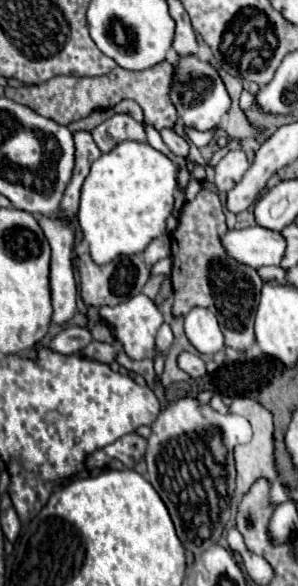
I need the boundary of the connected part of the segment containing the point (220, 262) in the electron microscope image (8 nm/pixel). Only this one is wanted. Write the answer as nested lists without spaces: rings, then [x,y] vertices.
[[[202,188],[198,192],[198,196],[194,198],[194,202],[186,202],[182,214],[180,214],[180,222],[176,232],[170,236],[172,238],[172,286],[174,286],[174,314],[184,316],[188,314],[194,306],[204,306],[208,310],[212,310],[212,314],[218,316],[218,322],[222,326],[222,334],[226,340],[226,346],[234,348],[234,350],[250,350],[254,346],[254,316],[256,316],[256,308],[258,308],[258,300],[260,300],[260,290],[262,290],[262,280],[256,274],[254,268],[238,264],[236,260],[230,260],[220,244],[220,236],[228,230],[226,228],[226,218],[222,216],[224,208],[220,206],[220,198],[218,194]]]

